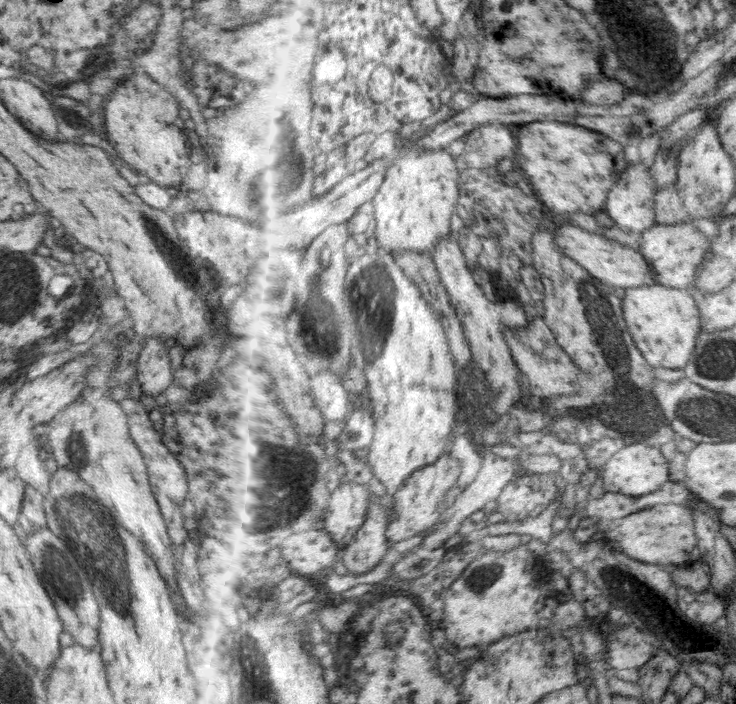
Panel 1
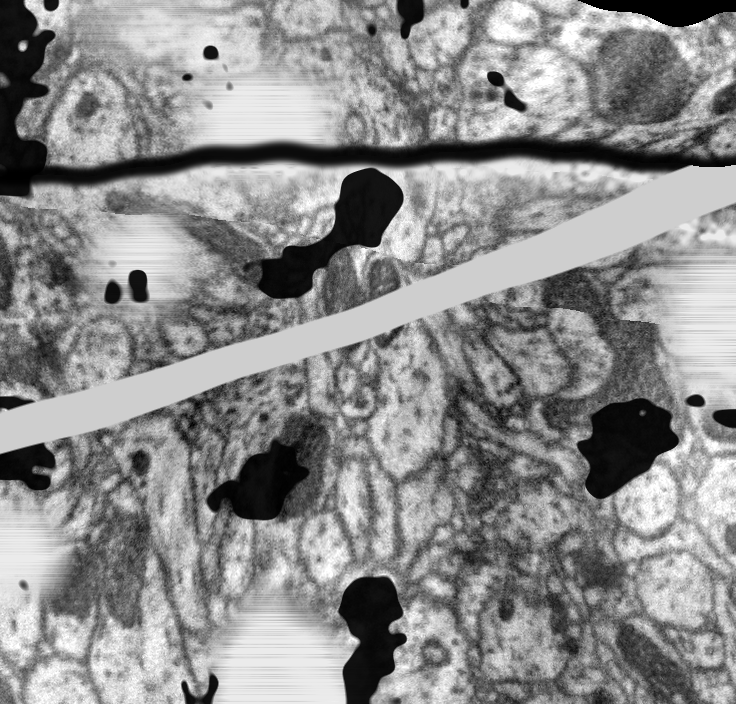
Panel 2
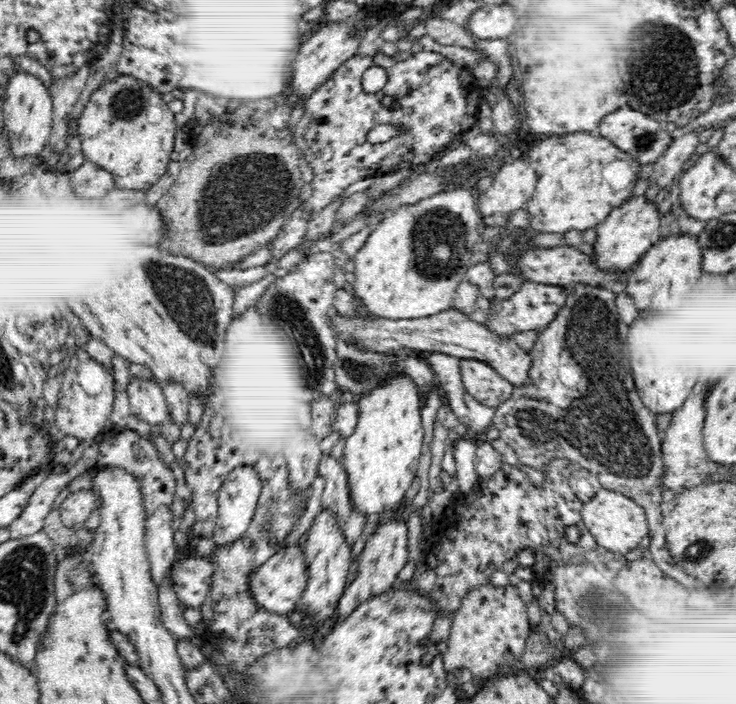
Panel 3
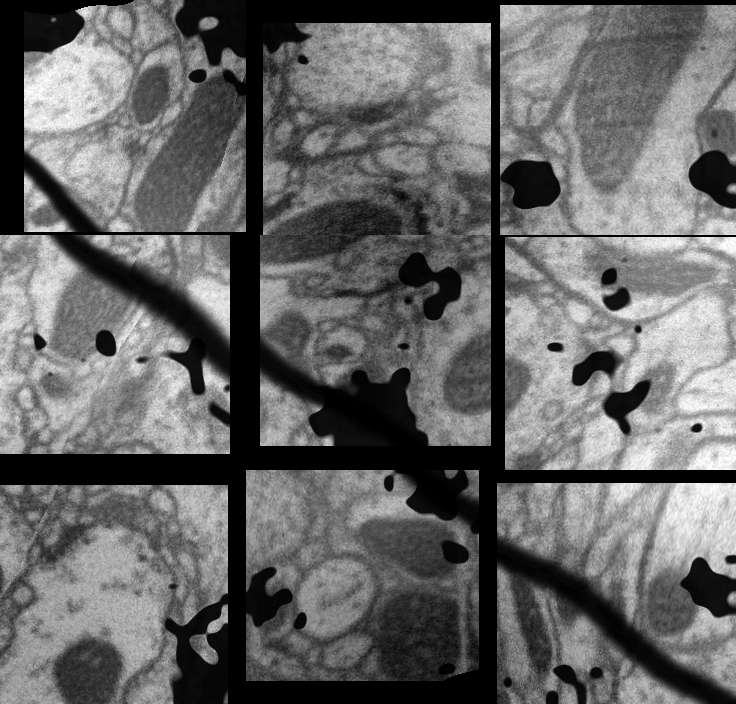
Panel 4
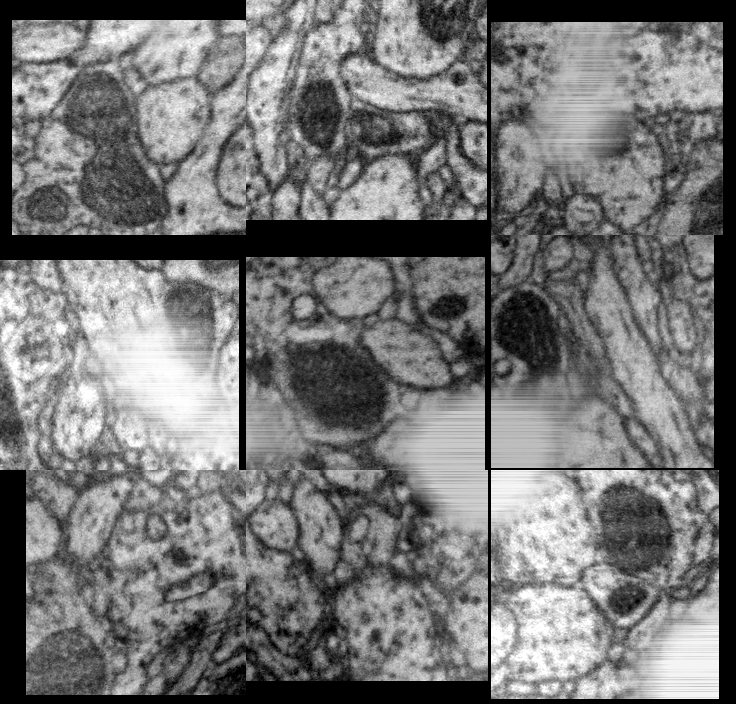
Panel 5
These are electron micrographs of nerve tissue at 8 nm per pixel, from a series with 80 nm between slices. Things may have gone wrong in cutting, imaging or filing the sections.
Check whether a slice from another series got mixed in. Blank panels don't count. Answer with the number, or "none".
4

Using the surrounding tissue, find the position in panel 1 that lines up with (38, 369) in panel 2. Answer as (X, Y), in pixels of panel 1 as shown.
(3, 391)

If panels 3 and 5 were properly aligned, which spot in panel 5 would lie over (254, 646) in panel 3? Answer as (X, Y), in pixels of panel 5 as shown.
(280, 581)

